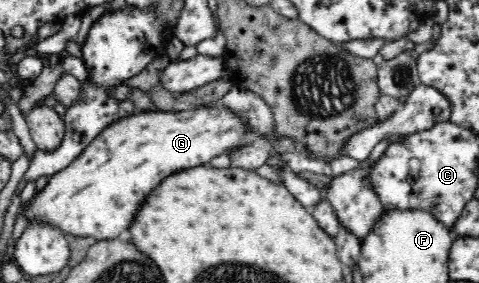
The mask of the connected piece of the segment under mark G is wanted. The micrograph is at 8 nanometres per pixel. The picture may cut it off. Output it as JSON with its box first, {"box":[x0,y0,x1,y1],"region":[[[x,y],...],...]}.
{"box":[20,107,247,242],"region":[[[198,107],[196,109],[184,110],[181,112],[171,111],[150,111],[123,114],[123,116],[116,121],[113,121],[94,141],[82,151],[82,153],[64,169],[53,173],[48,177],[48,181],[40,191],[32,195],[32,199],[28,199],[28,203],[24,203],[22,208],[20,206],[20,215],[27,221],[26,230],[33,227],[50,228],[50,230],[60,231],[66,233],[68,238],[74,239],[89,239],[96,242],[104,242],[117,239],[124,236],[124,231],[130,227],[130,219],[134,219],[134,207],[138,207],[138,199],[142,199],[142,195],[146,195],[146,191],[150,191],[150,187],[154,187],[154,183],[160,183],[166,175],[170,175],[170,171],[182,169],[182,167],[196,167],[198,163],[208,163],[213,157],[224,154],[228,149],[239,145],[239,140],[247,133],[246,123],[226,108],[212,109],[209,107]]]}

